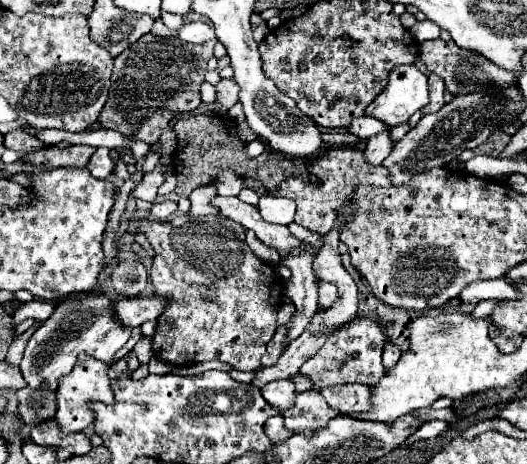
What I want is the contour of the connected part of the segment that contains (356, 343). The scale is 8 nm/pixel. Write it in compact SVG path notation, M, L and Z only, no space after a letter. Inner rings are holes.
M355 318L353 322L345 324L345 328L341 326L341 330L335 330L333 334L329 334L325 346L311 360L307 360L299 372L309 376L317 388L341 386L351 382L371 386L373 382L379 382L381 374L385 372L381 364L383 344L385 344L385 334L379 322L371 318Z

